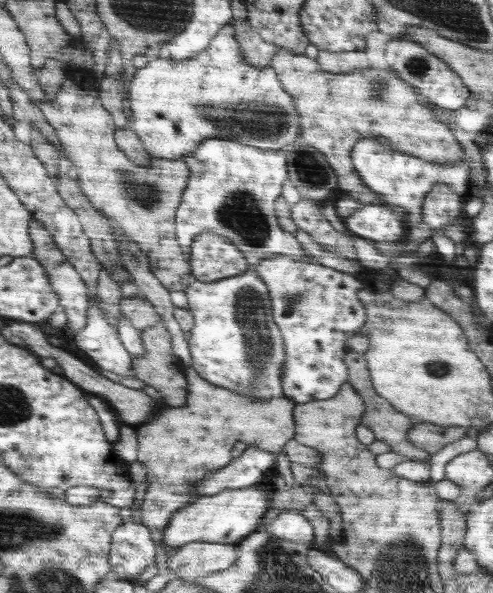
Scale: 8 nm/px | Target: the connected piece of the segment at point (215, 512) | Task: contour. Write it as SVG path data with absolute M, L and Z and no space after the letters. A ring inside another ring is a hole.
M268 485L250 486L238 489L228 489L214 496L203 496L193 501L184 509L176 510L164 530L162 546L167 546L170 554L179 547L192 542L214 542L228 545L240 543L246 536L255 532L262 518L269 509Z

